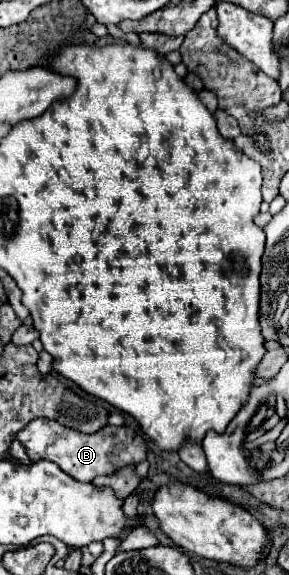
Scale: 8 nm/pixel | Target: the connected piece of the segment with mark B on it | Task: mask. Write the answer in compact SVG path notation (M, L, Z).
M33 419L29 425L25 425L17 439L25 445L29 459L51 459L57 463L67 475L71 475L77 481L93 481L97 475L111 475L123 467L137 465L145 461L147 457L147 445L145 441L129 427L103 427L97 433L85 435L81 431L75 431L71 427L65 427L53 419Z

